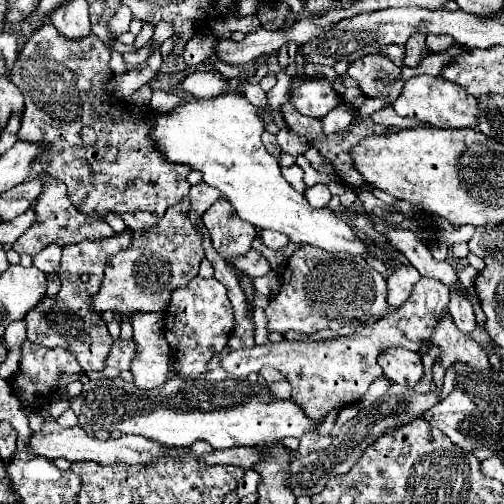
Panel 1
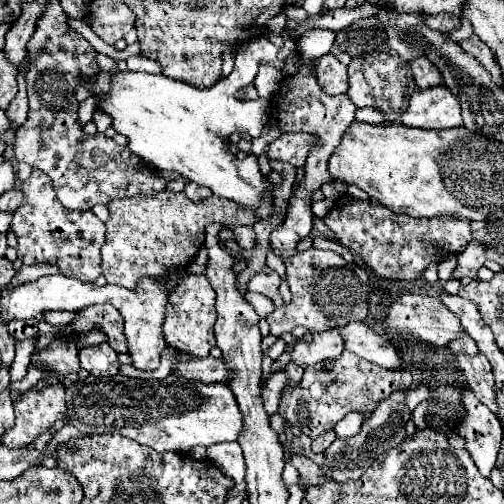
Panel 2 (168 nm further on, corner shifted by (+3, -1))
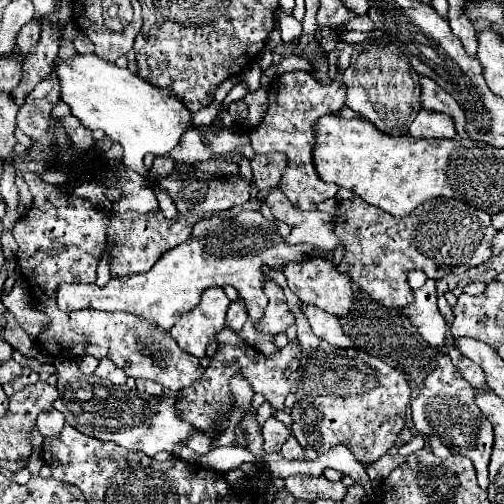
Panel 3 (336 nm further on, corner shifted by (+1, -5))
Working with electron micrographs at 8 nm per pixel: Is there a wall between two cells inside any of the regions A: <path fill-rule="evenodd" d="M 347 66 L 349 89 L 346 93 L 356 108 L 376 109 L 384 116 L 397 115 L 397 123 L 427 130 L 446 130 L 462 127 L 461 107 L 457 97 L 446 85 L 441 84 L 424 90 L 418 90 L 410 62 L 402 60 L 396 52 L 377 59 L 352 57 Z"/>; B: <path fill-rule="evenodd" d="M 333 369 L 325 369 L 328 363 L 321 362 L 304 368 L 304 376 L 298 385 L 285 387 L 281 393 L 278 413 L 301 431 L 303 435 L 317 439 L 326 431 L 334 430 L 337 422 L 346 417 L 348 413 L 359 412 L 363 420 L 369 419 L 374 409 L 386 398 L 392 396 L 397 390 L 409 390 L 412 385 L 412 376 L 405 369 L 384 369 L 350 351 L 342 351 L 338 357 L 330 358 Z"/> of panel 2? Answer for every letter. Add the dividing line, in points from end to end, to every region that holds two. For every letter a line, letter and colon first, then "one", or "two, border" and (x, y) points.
A: two, border (416, 88), (410, 95), (408, 105), (400, 116), (402, 123)
B: one

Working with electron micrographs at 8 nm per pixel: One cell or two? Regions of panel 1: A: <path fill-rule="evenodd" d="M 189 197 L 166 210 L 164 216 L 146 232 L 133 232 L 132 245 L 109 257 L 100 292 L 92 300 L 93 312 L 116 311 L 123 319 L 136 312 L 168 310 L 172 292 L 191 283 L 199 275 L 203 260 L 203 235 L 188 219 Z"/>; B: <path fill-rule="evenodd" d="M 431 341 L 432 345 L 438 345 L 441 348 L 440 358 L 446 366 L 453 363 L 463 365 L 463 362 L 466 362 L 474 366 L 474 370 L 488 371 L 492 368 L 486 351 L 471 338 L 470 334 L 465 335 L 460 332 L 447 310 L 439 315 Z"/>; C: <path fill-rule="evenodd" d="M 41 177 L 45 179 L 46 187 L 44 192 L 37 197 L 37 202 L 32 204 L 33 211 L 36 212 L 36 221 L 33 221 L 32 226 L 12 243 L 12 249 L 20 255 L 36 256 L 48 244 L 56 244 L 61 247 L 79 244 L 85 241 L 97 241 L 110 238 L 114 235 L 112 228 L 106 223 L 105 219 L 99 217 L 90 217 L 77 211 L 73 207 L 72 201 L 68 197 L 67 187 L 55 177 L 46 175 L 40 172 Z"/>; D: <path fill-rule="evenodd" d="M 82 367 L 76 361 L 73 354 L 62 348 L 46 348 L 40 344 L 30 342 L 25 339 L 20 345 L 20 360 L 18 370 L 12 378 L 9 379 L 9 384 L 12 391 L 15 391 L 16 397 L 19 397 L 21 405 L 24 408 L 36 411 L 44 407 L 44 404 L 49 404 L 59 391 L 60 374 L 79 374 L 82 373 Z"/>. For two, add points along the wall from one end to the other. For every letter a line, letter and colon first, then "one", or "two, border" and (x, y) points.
A: one
B: one
C: one
D: one

